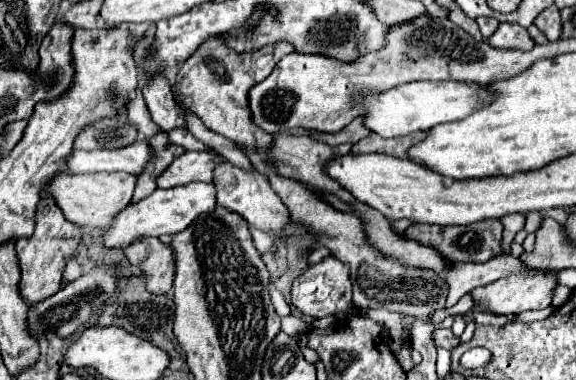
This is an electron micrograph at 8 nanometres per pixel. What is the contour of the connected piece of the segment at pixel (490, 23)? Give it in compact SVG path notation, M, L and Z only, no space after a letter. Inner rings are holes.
M482 17L482 19L476 19L476 23L480 25L482 37L490 37L498 29L498 25L500 25L494 17Z

